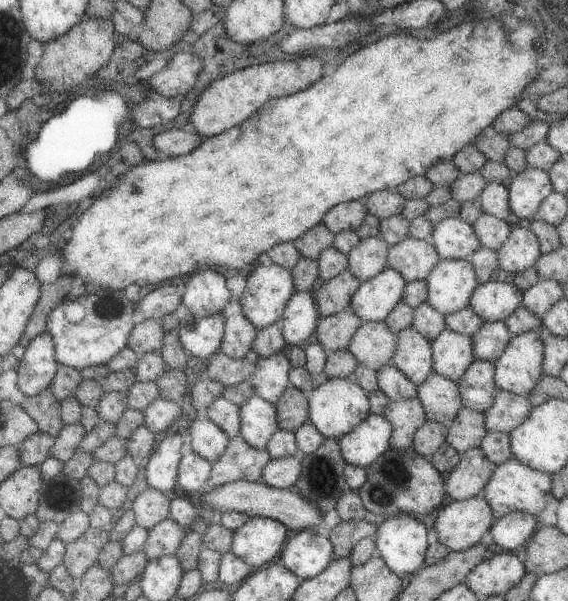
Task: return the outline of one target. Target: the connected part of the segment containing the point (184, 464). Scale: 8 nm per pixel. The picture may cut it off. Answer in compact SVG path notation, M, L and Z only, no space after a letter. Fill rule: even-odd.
M192 451L183 453L177 463L176 485L186 493L198 493L200 489L204 489L211 467L211 462Z

